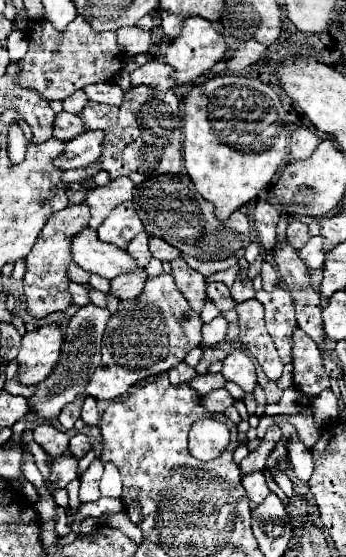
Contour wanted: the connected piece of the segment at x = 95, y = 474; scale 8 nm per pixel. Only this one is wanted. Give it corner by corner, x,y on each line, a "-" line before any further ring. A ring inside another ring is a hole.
95,459
95,461
87,467
87,471
79,477
79,481
81,481
81,491
79,491
81,503
97,501
97,499
101,497
101,491
99,491
101,475
103,475
103,463
101,463
99,459

